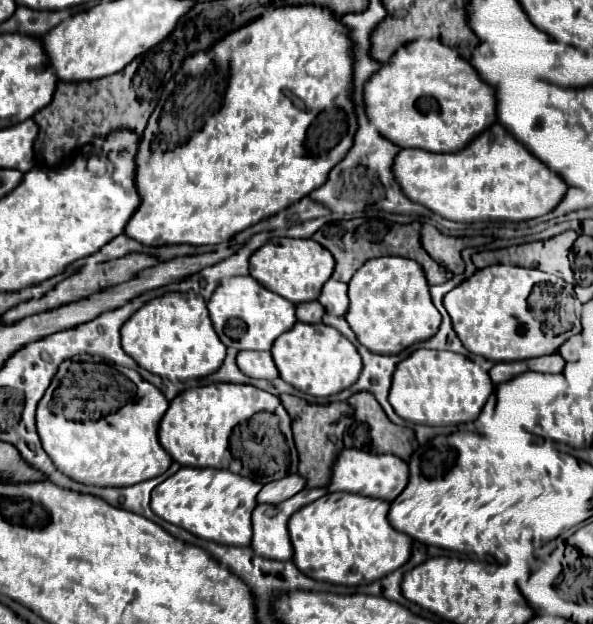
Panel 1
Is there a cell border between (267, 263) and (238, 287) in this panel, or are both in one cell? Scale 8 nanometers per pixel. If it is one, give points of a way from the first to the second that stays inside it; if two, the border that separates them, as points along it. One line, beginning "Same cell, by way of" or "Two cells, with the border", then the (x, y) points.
Two cells, with the border (249, 276), (256, 279), (266, 289), (285, 297), (288, 301), (295, 303), (295, 305)

